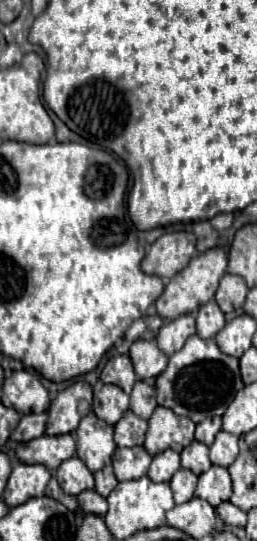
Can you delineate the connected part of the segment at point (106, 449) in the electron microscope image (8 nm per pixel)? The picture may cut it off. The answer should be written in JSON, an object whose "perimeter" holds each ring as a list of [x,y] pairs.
{"perimeter":[[[90,416],[82,418],[82,424],[76,430],[76,454],[90,468],[90,472],[98,472],[110,464],[112,454],[116,450],[114,444],[114,428],[104,420]]]}

